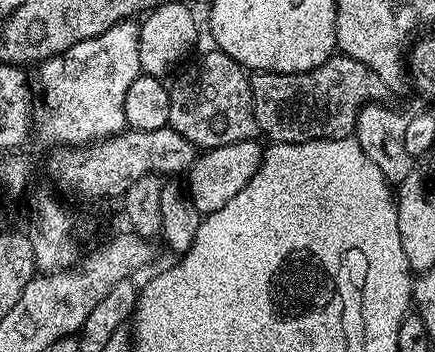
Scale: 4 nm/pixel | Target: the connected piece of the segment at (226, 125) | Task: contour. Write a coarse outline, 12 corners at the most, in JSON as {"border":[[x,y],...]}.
{"border":[[204,54],[169,86],[169,128],[202,151],[259,136],[251,74]]}

